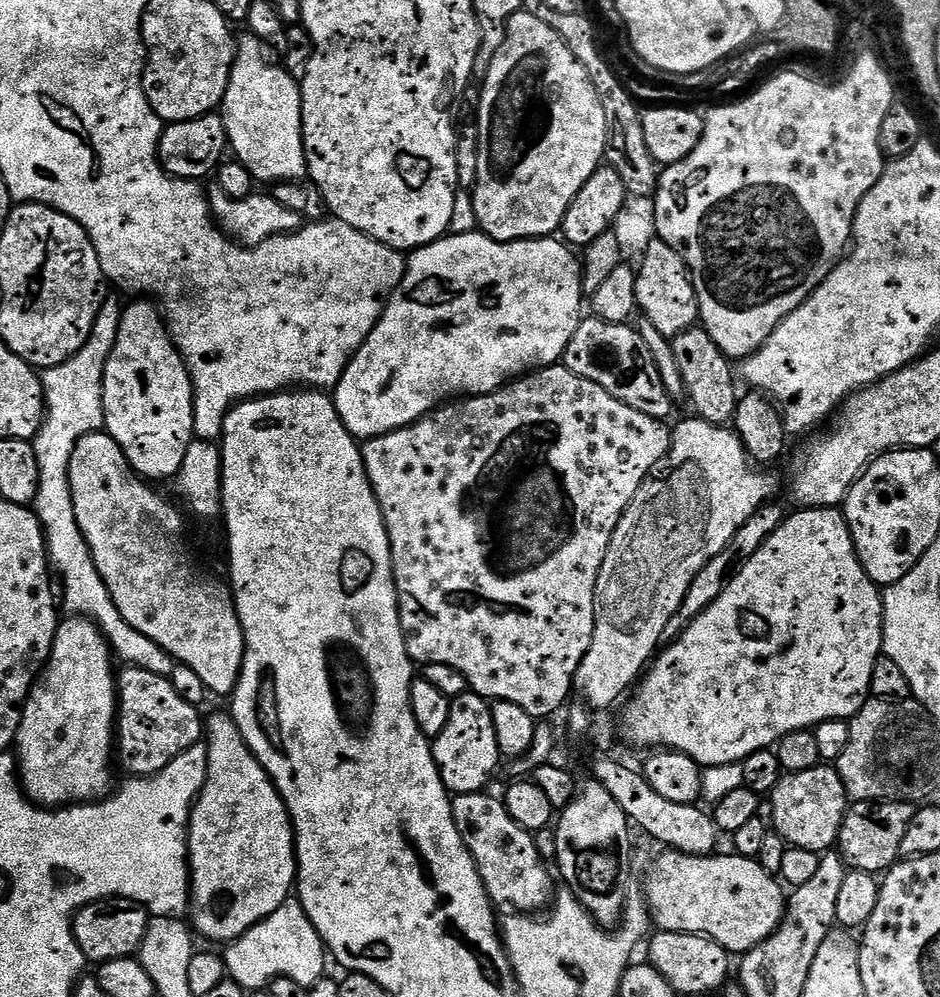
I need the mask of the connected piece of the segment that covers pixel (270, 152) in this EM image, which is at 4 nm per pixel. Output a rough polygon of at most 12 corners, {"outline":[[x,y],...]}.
{"outline":[[244,34],[222,105],[231,155],[303,181],[300,80]]}

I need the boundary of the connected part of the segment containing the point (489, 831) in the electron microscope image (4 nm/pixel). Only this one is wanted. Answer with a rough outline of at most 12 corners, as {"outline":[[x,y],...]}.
{"outline":[[452,796],[493,905],[540,914],[554,899],[536,837],[503,799]]}

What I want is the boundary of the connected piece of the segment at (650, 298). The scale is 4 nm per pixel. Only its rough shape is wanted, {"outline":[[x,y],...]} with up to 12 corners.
{"outline":[[658,238],[639,260],[636,303],[669,338],[700,315],[684,259]]}

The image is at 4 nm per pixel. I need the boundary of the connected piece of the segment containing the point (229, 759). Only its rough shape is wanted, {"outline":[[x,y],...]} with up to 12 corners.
{"outline":[[227,711],[188,819],[190,924],[238,939],[296,883],[288,807]]}

